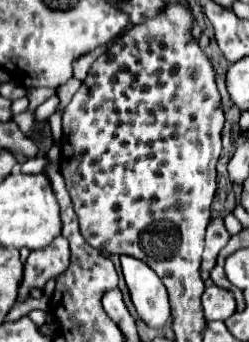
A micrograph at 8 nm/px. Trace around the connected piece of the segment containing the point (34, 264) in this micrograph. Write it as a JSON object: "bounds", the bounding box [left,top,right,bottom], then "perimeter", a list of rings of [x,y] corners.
{"bounds":[17,236,69,300],"perimeter":[[[63,236],[55,238],[55,242],[51,242],[51,246],[43,250],[33,250],[25,262],[17,300],[25,300],[29,288],[35,286],[43,288],[49,278],[59,276],[63,270],[67,270],[67,266],[69,266],[69,246],[67,238]]]}

